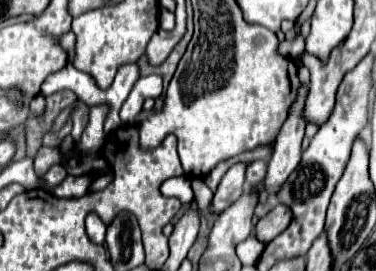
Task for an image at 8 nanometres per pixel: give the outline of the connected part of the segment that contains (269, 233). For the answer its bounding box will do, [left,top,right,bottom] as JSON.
[256,204,292,242]

